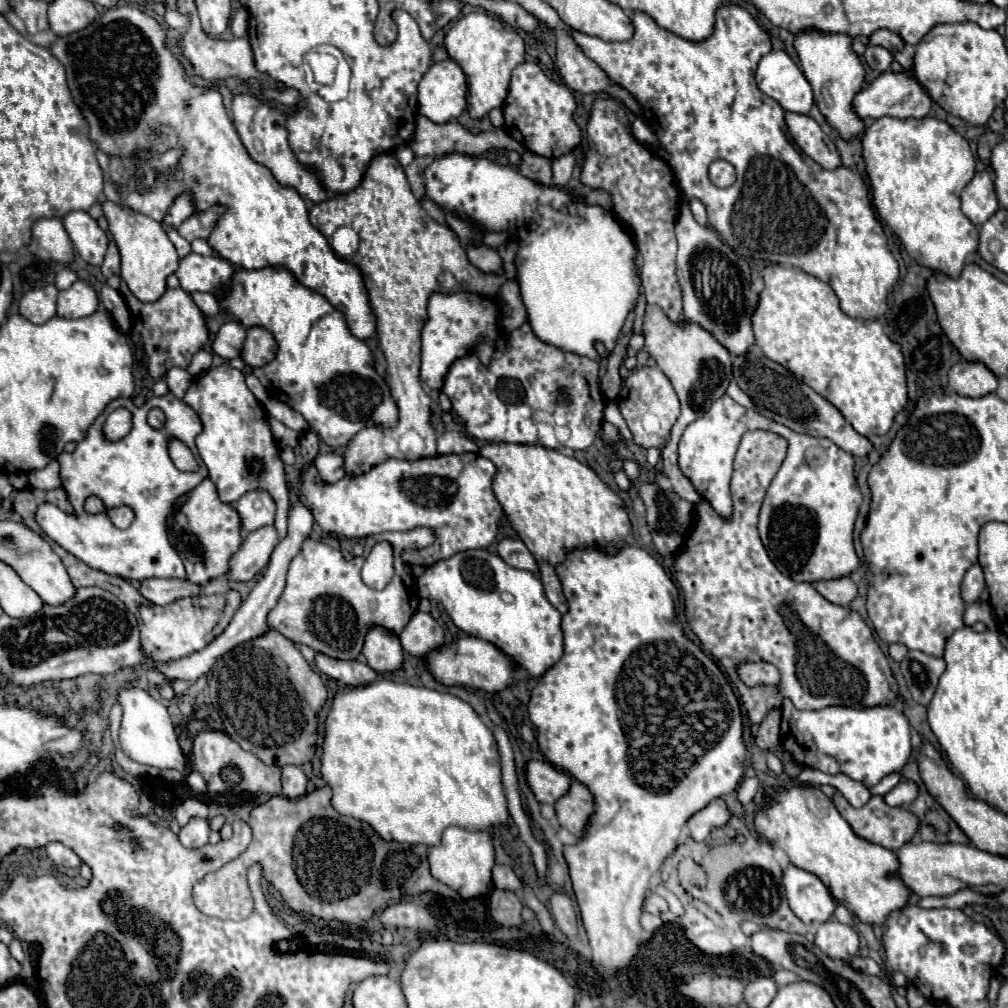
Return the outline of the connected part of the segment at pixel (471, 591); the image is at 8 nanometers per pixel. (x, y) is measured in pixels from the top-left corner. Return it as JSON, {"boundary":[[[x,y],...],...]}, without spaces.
{"boundary":[[[490,550],[458,552],[426,568],[426,572],[416,582],[418,582],[420,598],[438,598],[438,602],[442,602],[448,616],[460,630],[502,648],[502,652],[514,656],[514,660],[518,660],[518,666],[526,668],[532,676],[542,676],[554,662],[560,660],[562,656],[562,630],[560,630],[562,614],[548,602],[538,576],[534,576],[532,572],[508,566],[496,552],[490,552]]]}

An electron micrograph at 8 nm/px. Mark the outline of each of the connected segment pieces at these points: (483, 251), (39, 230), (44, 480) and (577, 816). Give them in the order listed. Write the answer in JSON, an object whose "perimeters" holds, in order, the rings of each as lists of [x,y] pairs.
{"perimeters":[[[[468,248],[468,260],[486,274],[500,274],[502,272],[502,258],[492,248]]],[[[42,218],[32,226],[32,242],[30,250],[40,260],[54,260],[60,264],[74,262],[74,246],[64,230],[62,220],[58,218]]],[[[52,460],[46,468],[42,470],[32,470],[28,474],[28,482],[32,488],[40,488],[40,490],[54,490],[54,488],[60,488],[62,482],[60,482],[60,474],[58,474],[60,466],[56,460]]],[[[574,780],[570,792],[566,796],[562,796],[562,800],[558,800],[556,812],[558,812],[556,818],[562,824],[557,832],[558,838],[564,841],[572,834],[576,838],[582,838],[584,832],[586,832],[588,818],[594,812],[594,796],[584,784]]]]}

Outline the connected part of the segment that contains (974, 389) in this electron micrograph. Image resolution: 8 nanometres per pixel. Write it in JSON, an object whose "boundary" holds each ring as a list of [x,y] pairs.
{"boundary":[[[962,360],[950,368],[950,388],[960,396],[986,396],[998,386],[996,376],[980,362]]]}

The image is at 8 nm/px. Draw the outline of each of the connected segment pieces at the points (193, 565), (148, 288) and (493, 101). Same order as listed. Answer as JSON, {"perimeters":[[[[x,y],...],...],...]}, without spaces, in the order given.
{"perimeters":[[[[210,478],[202,480],[186,498],[182,508],[174,516],[176,524],[170,524],[170,538],[174,538],[174,548],[184,560],[188,580],[192,584],[204,586],[214,578],[222,578],[230,572],[230,558],[238,552],[242,544],[242,518],[226,502],[218,498],[216,486]]],[[[104,202],[104,216],[110,224],[110,234],[122,256],[122,278],[130,292],[142,302],[156,302],[166,292],[166,278],[178,270],[178,254],[174,244],[168,240],[162,226],[130,208],[120,208],[112,202]]],[[[472,12],[452,24],[444,38],[450,58],[464,70],[468,80],[468,112],[472,118],[486,116],[492,108],[500,108],[512,70],[524,62],[524,40],[516,30],[504,26],[500,18],[486,12]]]]}

